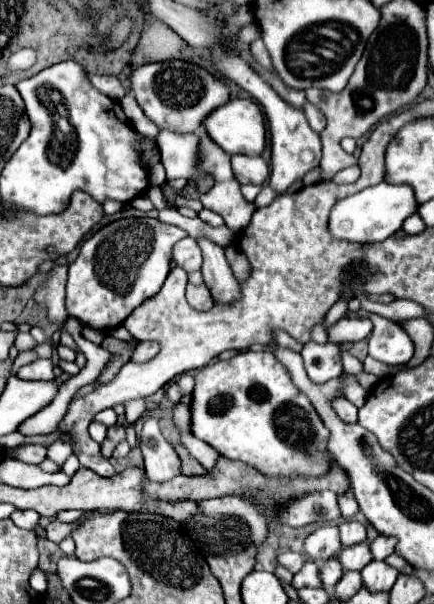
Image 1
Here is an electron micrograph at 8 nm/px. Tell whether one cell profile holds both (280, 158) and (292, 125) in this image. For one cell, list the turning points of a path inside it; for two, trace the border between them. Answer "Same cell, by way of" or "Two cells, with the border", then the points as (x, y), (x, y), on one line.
Same cell, by way of (277, 148), (283, 117)

